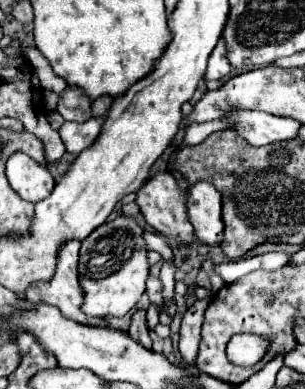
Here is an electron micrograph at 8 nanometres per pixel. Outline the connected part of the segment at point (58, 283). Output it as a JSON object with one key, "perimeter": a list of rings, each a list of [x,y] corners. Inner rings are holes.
{"perimeter":[[[64,242],[58,250],[58,264],[56,272],[50,280],[46,282],[34,282],[30,290],[26,290],[26,300],[28,302],[46,302],[56,306],[66,318],[82,322],[82,324],[92,324],[92,326],[106,326],[104,320],[88,318],[80,312],[82,304],[82,288],[78,284],[78,250],[80,242]]]}

